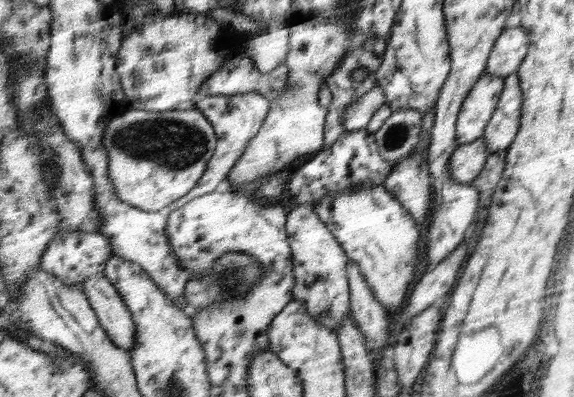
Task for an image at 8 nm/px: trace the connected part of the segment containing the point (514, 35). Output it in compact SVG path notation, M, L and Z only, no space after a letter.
M522 26L507 29L495 42L486 73L503 77L516 72L529 48L529 35Z

